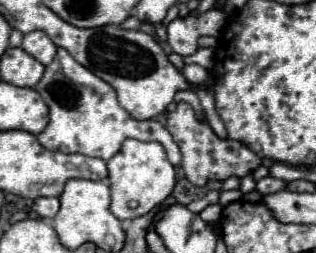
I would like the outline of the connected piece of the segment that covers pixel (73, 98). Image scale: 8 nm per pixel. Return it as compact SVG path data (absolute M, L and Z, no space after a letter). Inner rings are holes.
M59 48L55 60L47 66L43 78L37 82L35 90L41 94L45 104L49 106L49 124L37 136L43 148L57 150L65 154L85 154L109 160L113 154L119 152L123 140L135 138L143 142L159 142L167 150L167 158L173 166L181 164L181 152L173 142L167 128L157 120L135 120L127 110L123 110L117 102L115 90L81 66L67 50Z

